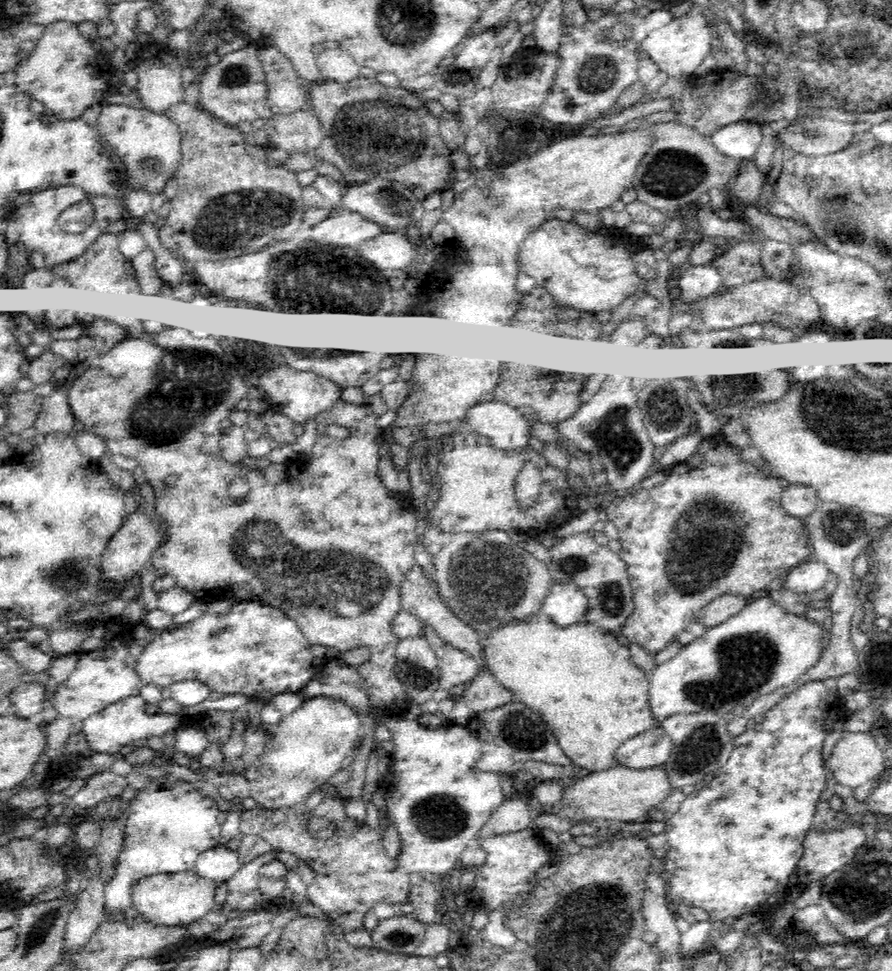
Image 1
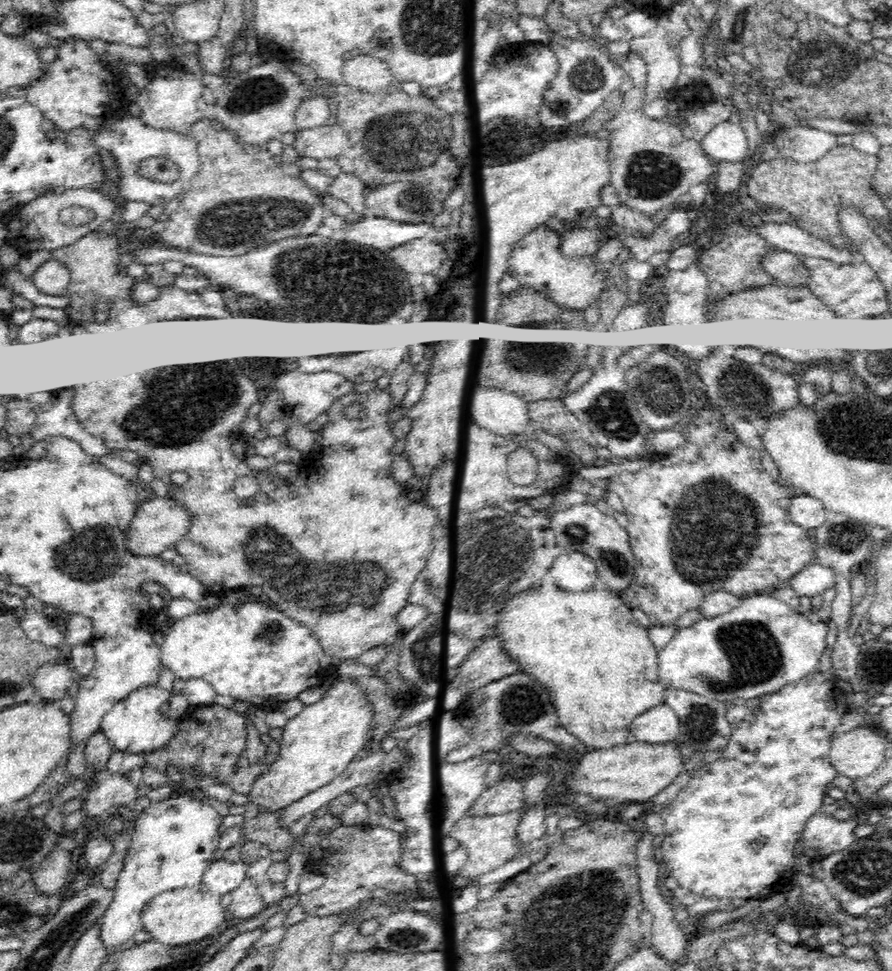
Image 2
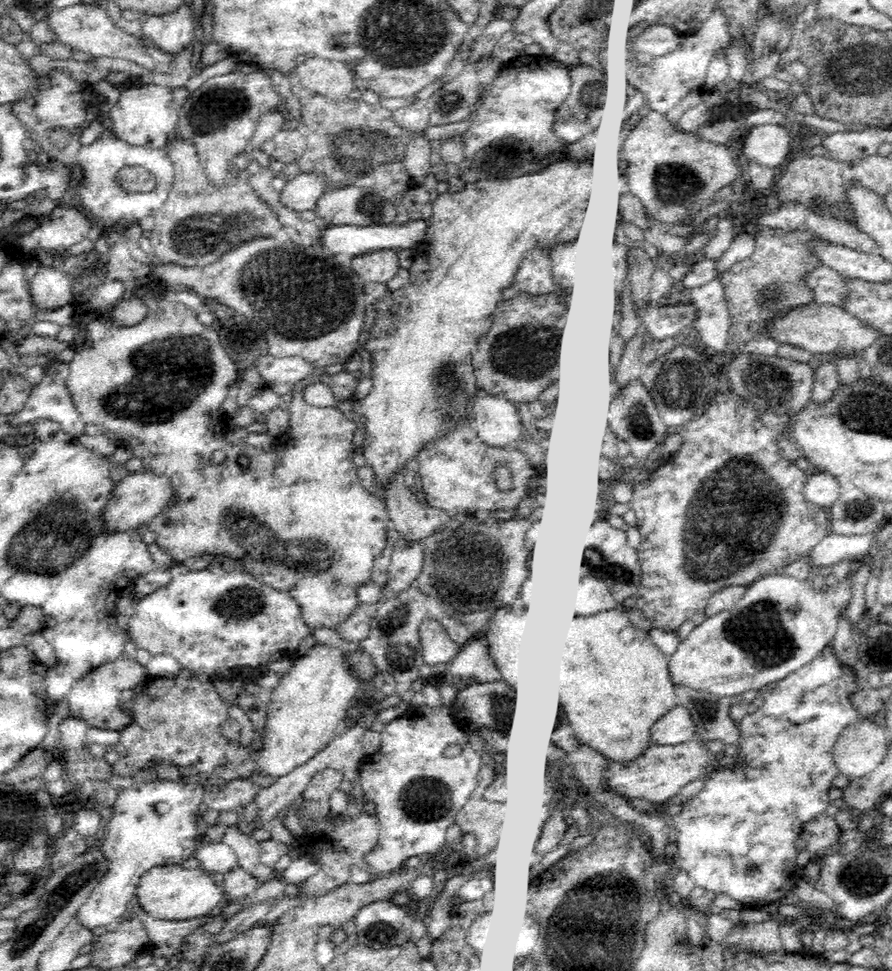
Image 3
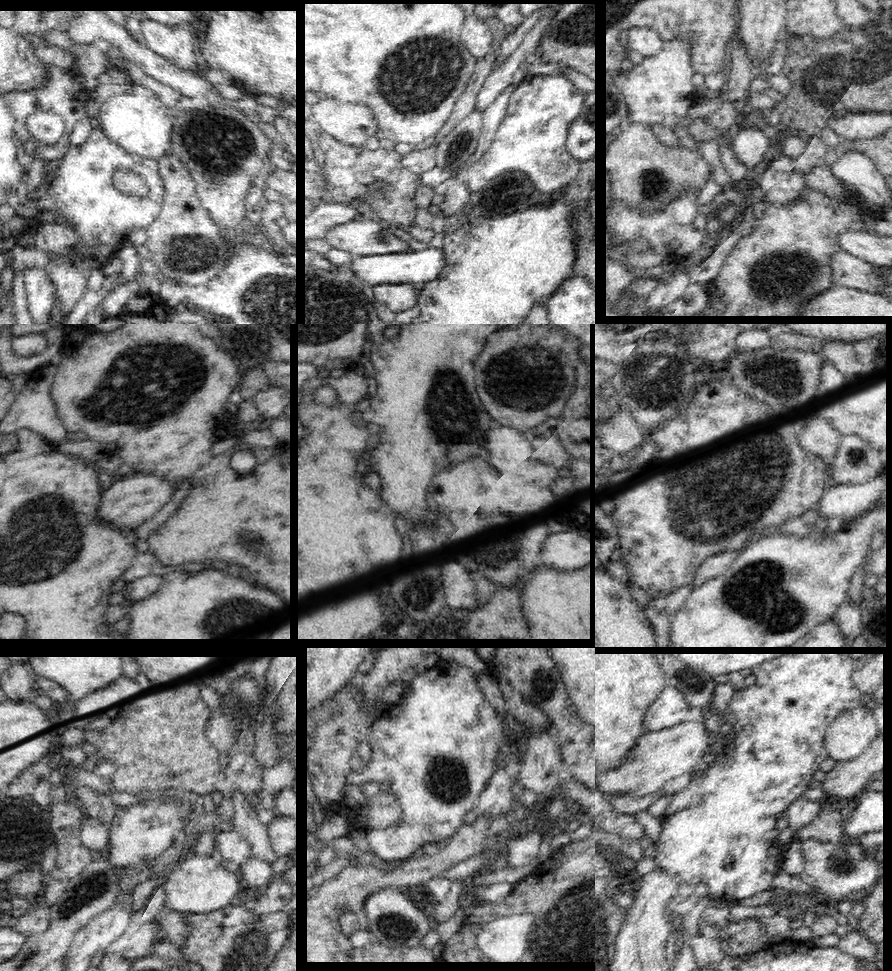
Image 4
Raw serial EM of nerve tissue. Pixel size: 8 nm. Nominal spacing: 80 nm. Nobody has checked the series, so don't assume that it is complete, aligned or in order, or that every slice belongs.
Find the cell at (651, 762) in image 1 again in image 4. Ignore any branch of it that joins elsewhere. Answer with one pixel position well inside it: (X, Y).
(669, 709)

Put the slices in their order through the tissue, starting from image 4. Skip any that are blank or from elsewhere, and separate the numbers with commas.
4, 3, 2, 1

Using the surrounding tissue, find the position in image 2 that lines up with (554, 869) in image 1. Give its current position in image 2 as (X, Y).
(541, 857)

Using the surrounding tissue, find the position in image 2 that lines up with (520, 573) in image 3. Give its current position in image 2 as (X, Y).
(550, 558)

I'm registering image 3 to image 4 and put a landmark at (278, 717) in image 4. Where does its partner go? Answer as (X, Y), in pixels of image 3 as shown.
(272, 747)

